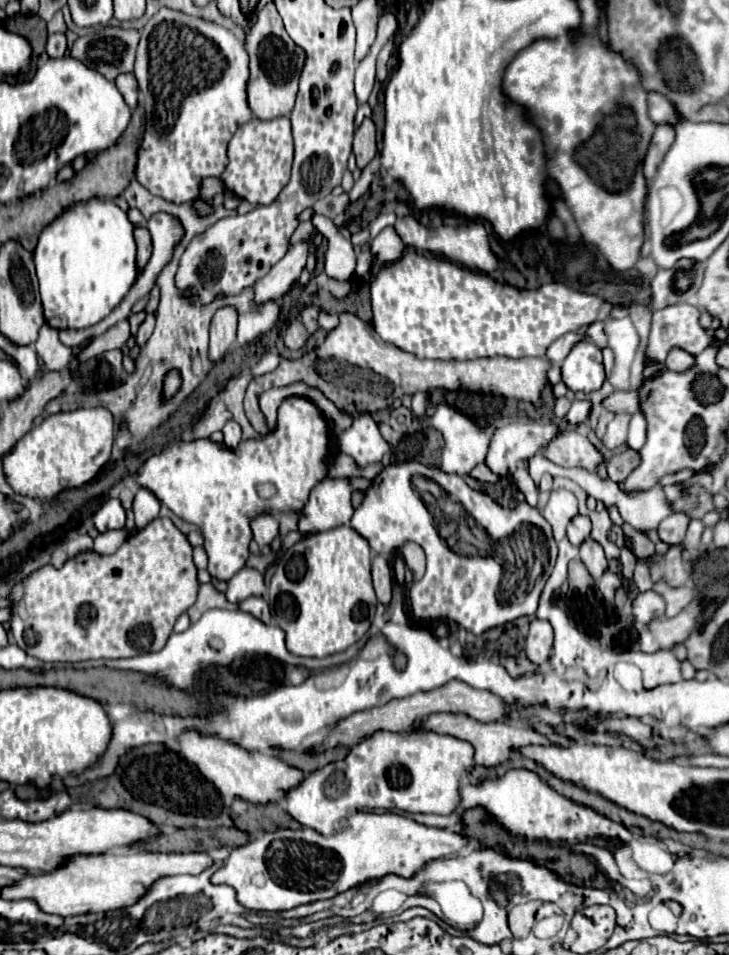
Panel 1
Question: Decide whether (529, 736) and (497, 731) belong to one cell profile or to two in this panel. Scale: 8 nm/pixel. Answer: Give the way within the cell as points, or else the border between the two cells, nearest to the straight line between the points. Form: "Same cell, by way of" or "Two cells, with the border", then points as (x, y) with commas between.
Same cell, by way of (513, 732)

